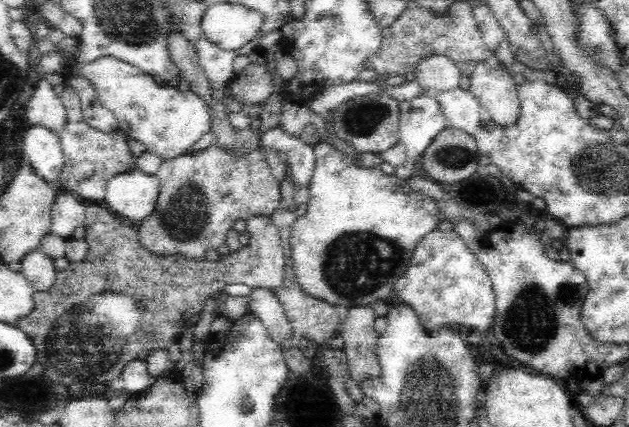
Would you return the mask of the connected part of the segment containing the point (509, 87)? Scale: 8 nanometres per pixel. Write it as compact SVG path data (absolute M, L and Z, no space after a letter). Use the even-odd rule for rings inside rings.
M480 63L480 65L476 67L476 71L472 73L472 77L470 77L470 91L472 91L474 97L480 101L482 115L484 115L486 119L494 121L498 129L514 127L516 121L520 119L522 101L518 99L518 85L516 85L516 79L514 79L508 71L490 69L486 63Z

